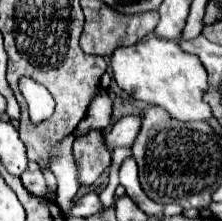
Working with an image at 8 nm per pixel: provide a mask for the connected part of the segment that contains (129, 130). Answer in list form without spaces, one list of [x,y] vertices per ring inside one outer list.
[[[125,115],[121,117],[109,133],[105,133],[105,143],[113,151],[119,145],[133,145],[141,131],[141,115]]]

